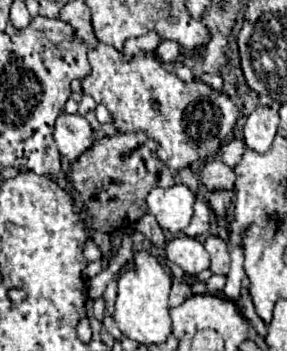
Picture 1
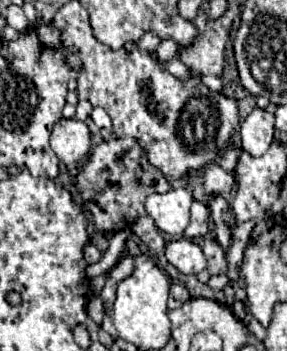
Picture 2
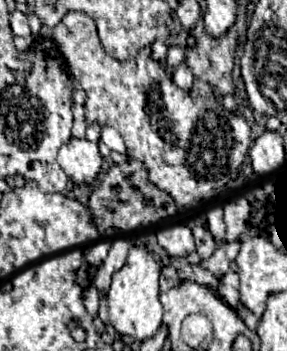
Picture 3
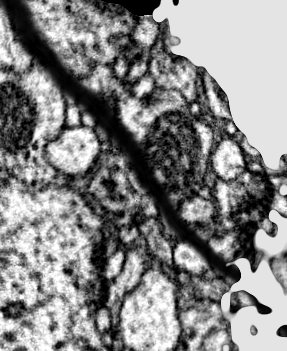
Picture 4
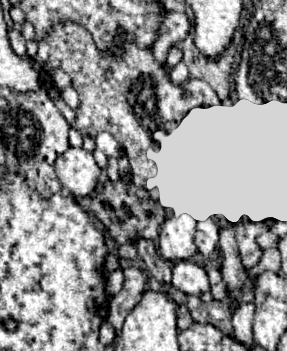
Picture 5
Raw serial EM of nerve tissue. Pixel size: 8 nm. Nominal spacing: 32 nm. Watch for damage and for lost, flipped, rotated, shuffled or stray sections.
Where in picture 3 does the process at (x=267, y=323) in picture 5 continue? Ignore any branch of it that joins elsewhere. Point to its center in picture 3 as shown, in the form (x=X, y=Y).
(x=264, y=271)

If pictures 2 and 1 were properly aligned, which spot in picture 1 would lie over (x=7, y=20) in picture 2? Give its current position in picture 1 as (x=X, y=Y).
(x=11, y=18)

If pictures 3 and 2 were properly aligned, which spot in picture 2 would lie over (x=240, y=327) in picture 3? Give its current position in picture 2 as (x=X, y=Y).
(x=247, y=341)

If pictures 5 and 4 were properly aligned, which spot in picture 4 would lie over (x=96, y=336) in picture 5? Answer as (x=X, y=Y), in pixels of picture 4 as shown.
(x=94, y=322)

